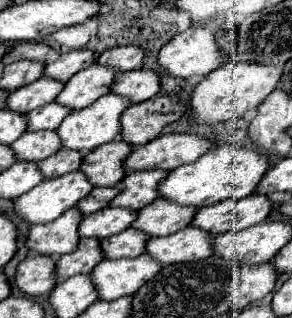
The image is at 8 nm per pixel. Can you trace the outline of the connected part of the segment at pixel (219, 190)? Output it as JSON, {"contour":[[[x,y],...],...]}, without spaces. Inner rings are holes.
{"contour":[[[219,146],[209,150],[207,154],[203,154],[199,160],[179,166],[175,168],[167,180],[163,180],[163,184],[159,186],[159,192],[163,198],[175,200],[177,204],[183,206],[209,206],[221,200],[241,200],[249,194],[255,192],[257,184],[261,182],[263,174],[269,170],[269,156],[253,150],[253,148],[245,148],[245,146]]]}

